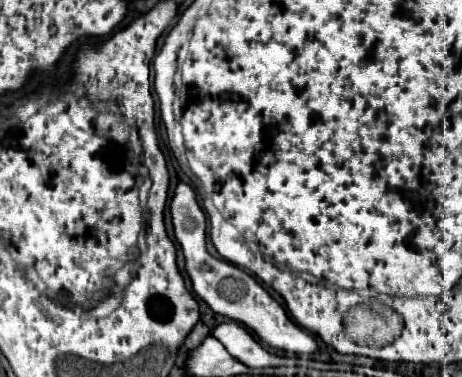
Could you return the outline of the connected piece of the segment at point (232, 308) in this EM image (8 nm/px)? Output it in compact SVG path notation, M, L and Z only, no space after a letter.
M180 183L176 187L170 211L172 211L174 235L186 257L186 271L192 279L194 293L200 299L204 299L214 313L248 325L250 329L256 331L256 335L262 341L266 341L274 349L282 349L282 351L290 351L290 353L314 353L316 351L316 341L286 315L282 305L276 303L252 275L248 275L246 271L242 271L240 267L236 267L224 259L212 257L208 253L206 237L204 237L206 215L200 209L200 205L196 201L196 193L192 191L190 185Z

